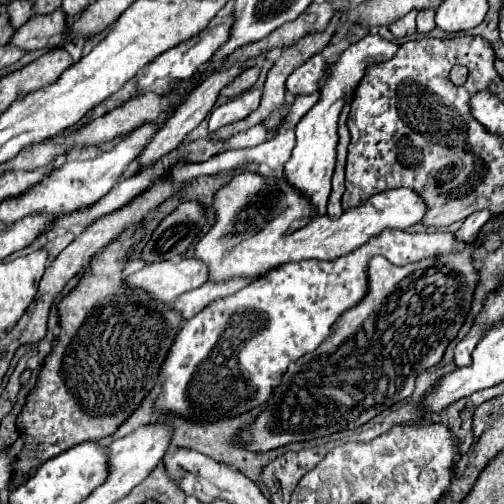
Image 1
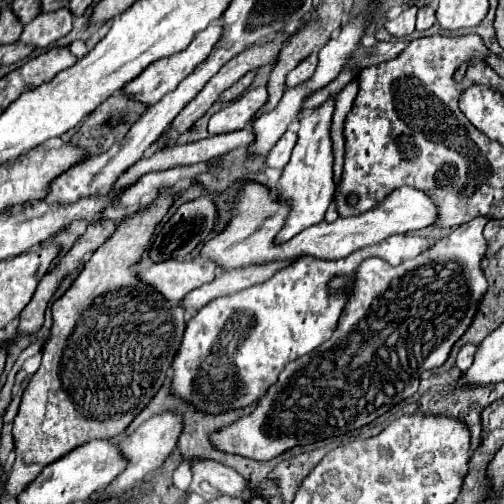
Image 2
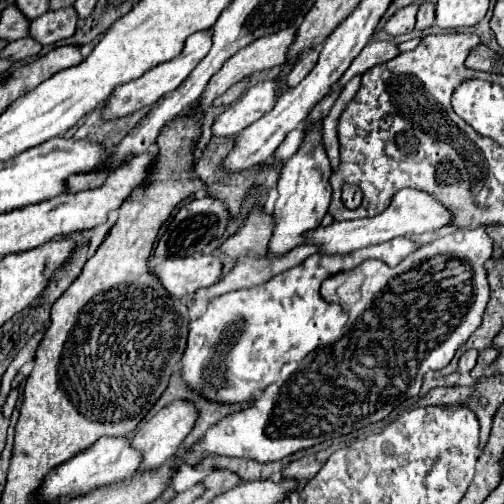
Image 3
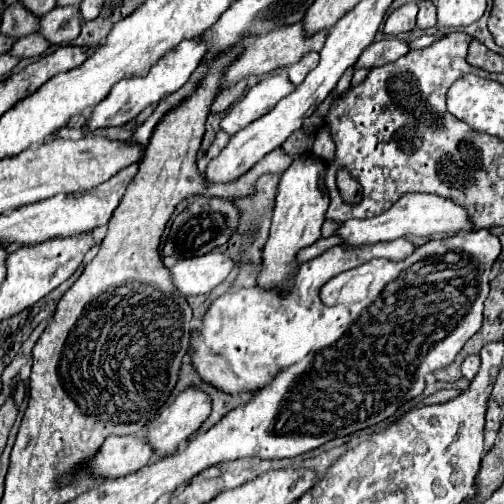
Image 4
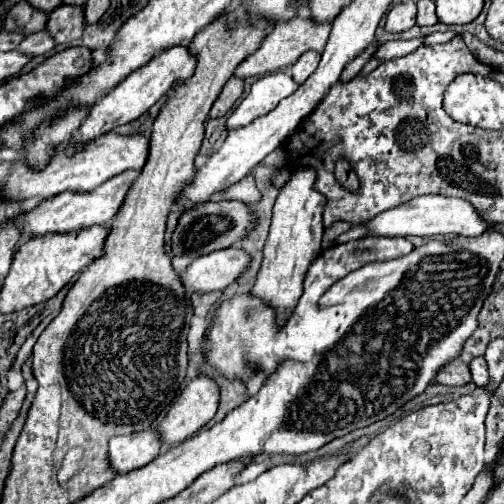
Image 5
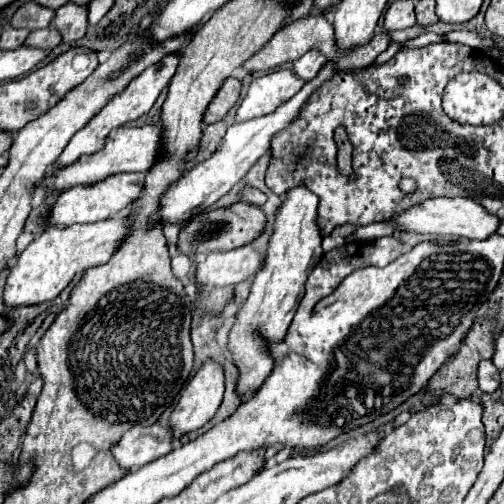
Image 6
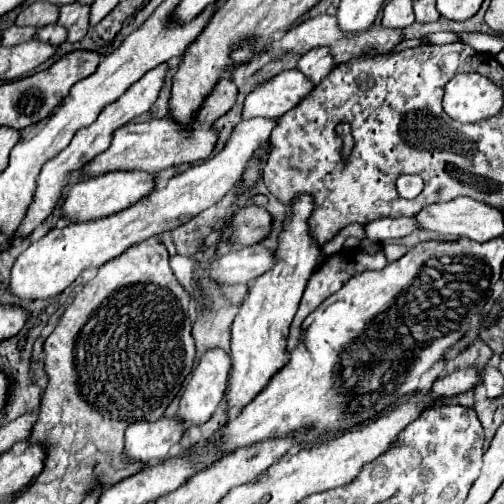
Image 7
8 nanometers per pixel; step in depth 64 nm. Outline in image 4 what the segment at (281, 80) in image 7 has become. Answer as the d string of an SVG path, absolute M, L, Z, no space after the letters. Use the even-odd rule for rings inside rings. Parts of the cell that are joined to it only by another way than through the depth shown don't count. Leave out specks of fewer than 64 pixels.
M272 74L270 78L260 80L244 94L244 98L240 102L236 102L226 112L226 116L220 124L222 130L228 134L236 134L250 122L254 122L254 120L262 118L266 112L270 112L278 104L278 100L288 96L290 92L294 92L294 88L296 86L292 86L292 82L282 74Z

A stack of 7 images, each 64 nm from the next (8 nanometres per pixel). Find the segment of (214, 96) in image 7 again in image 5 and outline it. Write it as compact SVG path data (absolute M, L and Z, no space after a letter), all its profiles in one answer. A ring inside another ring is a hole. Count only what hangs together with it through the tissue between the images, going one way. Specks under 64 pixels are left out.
M232 76L232 78L224 84L224 88L222 88L220 96L216 98L216 102L212 104L210 118L220 118L220 116L224 116L224 114L234 106L234 102L242 96L242 92L244 92L244 80Z

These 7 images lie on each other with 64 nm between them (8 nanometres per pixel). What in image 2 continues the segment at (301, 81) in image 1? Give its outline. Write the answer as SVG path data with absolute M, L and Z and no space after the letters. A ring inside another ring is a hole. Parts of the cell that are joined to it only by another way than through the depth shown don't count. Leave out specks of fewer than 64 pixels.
M312 52L308 58L304 58L304 60L302 60L302 62L288 74L288 78L286 78L286 86L288 86L288 88L294 88L294 86L306 82L306 80L314 74L316 64L318 64L318 52Z

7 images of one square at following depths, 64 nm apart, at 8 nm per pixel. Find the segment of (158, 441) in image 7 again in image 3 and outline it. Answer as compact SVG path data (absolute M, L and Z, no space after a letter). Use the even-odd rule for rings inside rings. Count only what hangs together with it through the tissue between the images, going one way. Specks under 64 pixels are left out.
M100 438L94 446L90 446L88 450L76 454L74 458L70 458L68 462L60 464L58 468L54 468L42 482L42 488L38 490L38 498L42 502L50 502L50 500L70 500L70 498L76 498L76 496L82 496L82 494L88 494L90 490L94 488L104 488L104 486L110 486L110 484L116 484L124 478L132 478L136 474L136 470L140 468L140 462L142 462L142 454L132 448L130 444L130 438Z

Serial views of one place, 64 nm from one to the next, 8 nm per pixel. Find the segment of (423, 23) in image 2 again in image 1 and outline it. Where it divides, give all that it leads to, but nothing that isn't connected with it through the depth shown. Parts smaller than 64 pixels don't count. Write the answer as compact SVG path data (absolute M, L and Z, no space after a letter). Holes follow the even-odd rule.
M432 8L420 10L418 18L416 18L416 24L418 24L418 32L420 34L426 34L426 32L434 30L436 28L436 24L434 24L434 10Z

